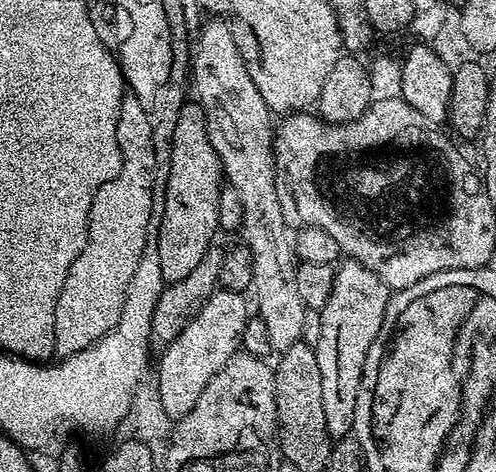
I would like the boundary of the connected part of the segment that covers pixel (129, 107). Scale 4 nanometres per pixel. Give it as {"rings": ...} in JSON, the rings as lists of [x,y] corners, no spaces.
{"rings":[[[123,94],[118,105],[116,121],[116,145],[122,164],[116,177],[112,177],[92,197],[92,205],[86,221],[86,245],[80,256],[69,266],[68,276],[61,286],[56,299],[56,311],[53,314],[53,351],[57,358],[74,356],[91,347],[115,327],[123,312],[124,297],[127,295],[128,283],[135,273],[140,257],[143,256],[147,243],[148,216],[152,213],[152,181],[154,180],[154,146],[152,145],[152,125],[149,110],[137,97]]]}

